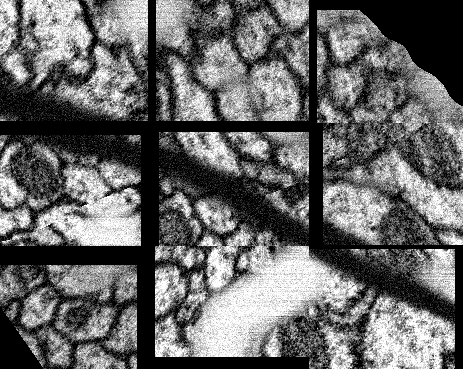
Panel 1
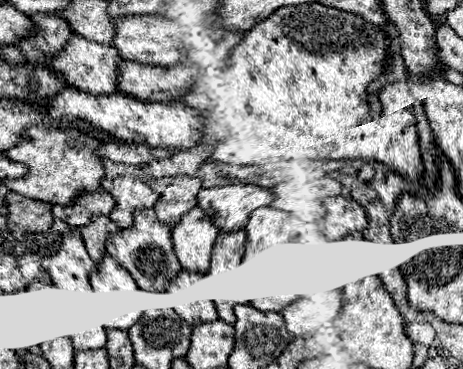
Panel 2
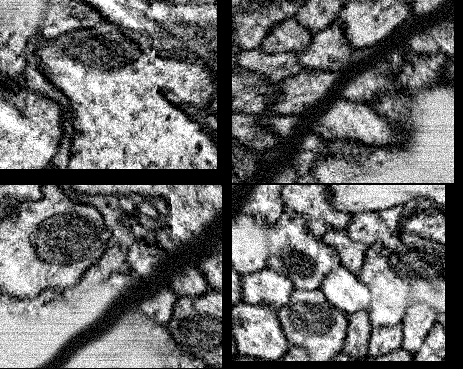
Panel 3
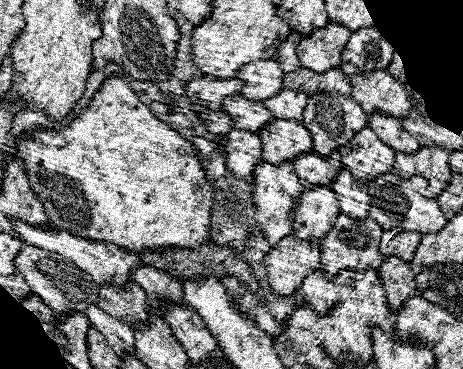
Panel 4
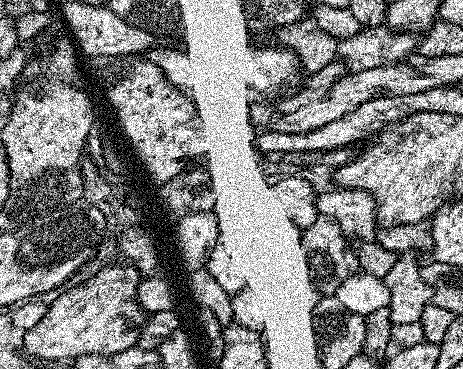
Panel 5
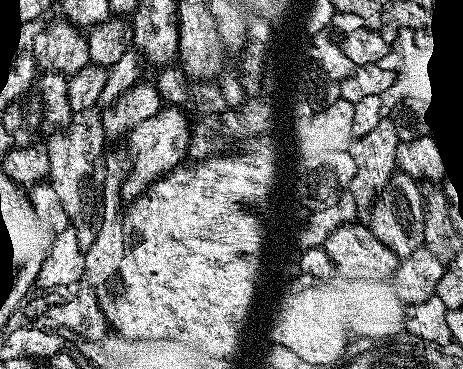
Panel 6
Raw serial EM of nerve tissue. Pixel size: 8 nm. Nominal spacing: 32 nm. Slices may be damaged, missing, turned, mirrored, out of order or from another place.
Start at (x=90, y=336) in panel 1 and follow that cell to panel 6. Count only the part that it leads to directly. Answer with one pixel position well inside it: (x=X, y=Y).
(x=398, y=227)

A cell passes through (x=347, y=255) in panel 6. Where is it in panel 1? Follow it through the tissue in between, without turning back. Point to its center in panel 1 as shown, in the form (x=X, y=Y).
(x=161, y=292)

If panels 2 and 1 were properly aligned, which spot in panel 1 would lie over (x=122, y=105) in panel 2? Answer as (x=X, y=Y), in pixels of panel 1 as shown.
(x=199, y=98)

